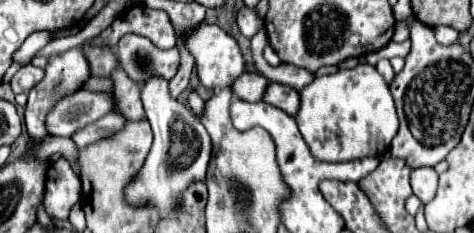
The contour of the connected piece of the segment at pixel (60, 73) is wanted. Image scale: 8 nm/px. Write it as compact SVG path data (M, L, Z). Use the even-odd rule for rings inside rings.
M72 47L64 53L58 53L58 55L52 55L48 57L48 65L44 67L44 77L40 83L36 83L28 95L28 105L26 105L26 127L28 127L28 133L30 133L30 141L38 141L42 137L48 135L46 127L44 127L44 119L48 115L48 111L56 105L58 99L62 97L68 97L76 91L80 91L80 87L86 83L86 79L90 77L90 67L88 67L88 61L86 57L82 55L80 47Z

